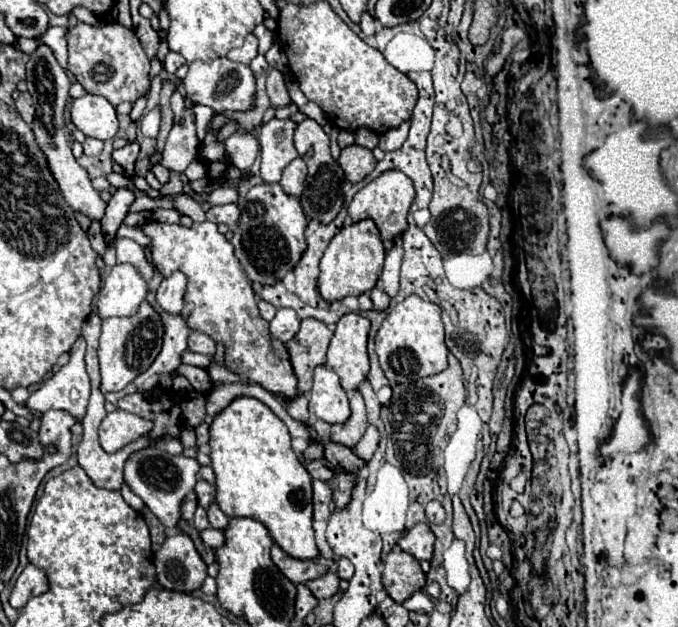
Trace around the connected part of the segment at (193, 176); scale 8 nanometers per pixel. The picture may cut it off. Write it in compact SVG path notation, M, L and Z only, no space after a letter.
M194 160L194 162L188 164L188 168L184 170L184 174L186 174L188 180L200 180L204 176L204 170L206 170L206 166L200 160Z

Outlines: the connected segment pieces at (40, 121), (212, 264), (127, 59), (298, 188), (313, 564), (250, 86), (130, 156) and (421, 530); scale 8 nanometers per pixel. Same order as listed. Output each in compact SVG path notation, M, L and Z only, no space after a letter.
M42 44L30 56L30 62L26 66L26 82L28 82L28 92L32 94L34 108L36 108L36 116L34 116L34 122L30 124L30 128L34 132L36 144L40 146L40 150L46 156L48 168L50 168L54 180L58 182L62 196L66 198L66 202L72 210L82 212L84 216L88 216L92 220L100 220L106 212L106 202L100 198L100 192L92 186L88 172L72 156L74 138L72 138L72 132L64 126L64 106L68 100L68 90L70 90L72 82L66 76L66 72L62 70L62 66L56 62L56 58L48 46Z
M150 220L142 226L142 232L150 238L150 262L164 278L176 270L186 274L188 286L184 302L194 306L186 316L186 324L192 330L208 334L214 342L224 344L224 362L228 370L260 384L272 394L294 398L298 390L296 376L292 374L292 366L288 362L288 350L280 340L270 336L268 322L258 314L252 282L244 278L244 270L240 270L240 262L234 256L232 244L224 234L218 232L218 224L206 220L194 222L190 228L186 228L182 224L162 224Z
M114 22L102 28L78 24L68 30L68 70L84 86L88 94L98 94L110 100L112 106L120 102L134 102L138 96L150 92L150 60L144 54L134 30Z
M296 158L292 160L284 172L282 172L282 180L280 180L280 186L286 194L290 196L296 196L300 198L302 196L302 190L304 190L304 178L306 178L306 164L302 158Z
M272 546L270 550L270 558L272 562L278 566L278 570L294 584L304 584L308 580L314 580L314 578L320 578L324 576L330 566L332 566L332 560L324 558L324 556L318 556L314 560L296 560L296 558L290 558L288 554L284 554L280 550L280 546Z
M216 58L210 64L206 64L202 60L194 60L182 82L188 92L188 96L186 96L188 106L192 106L192 102L200 102L200 104L210 106L216 114L220 114L224 110L250 110L252 102L254 102L256 80L254 80L250 66L236 64L228 58Z
M130 142L130 144L126 144L124 148L114 150L112 156L114 156L114 160L126 170L126 178L134 172L134 162L136 162L138 154L140 154L140 144L138 144L138 142Z
M416 524L414 528L406 530L398 546L416 560L430 560L434 554L434 532L428 524Z

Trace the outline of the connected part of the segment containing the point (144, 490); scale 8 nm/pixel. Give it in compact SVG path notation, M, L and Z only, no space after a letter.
M144 448L128 458L124 466L124 480L128 482L132 492L138 494L144 500L144 504L158 516L158 520L164 526L176 528L180 520L180 504L184 496L194 490L196 480L198 480L198 470L200 470L200 464L194 458L186 458L186 456L170 458L170 454L164 450Z

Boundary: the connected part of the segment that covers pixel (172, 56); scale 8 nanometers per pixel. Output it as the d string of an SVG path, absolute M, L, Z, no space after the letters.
M170 52L168 56L166 56L166 66L164 66L164 70L166 72L170 72L170 74L174 74L182 64L184 64L186 60L180 56L180 54L176 54L176 52Z

